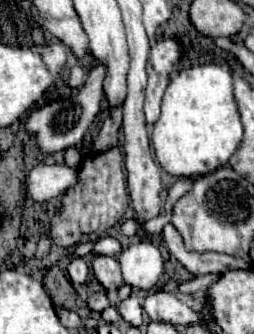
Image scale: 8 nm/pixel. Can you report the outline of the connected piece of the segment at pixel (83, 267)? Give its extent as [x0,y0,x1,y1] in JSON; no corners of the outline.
[68,257,88,285]

